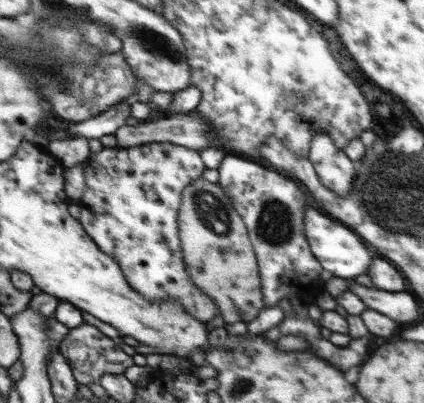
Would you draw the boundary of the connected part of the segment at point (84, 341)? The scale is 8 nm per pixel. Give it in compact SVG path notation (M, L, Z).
M80 325L76 329L72 329L60 342L61 353L68 357L70 365L72 365L78 381L84 385L92 385L92 383L102 384L102 379L106 373L118 375L125 374L130 367L134 366L134 357L130 357L124 349L118 349L118 341L113 337L108 337L99 327L92 325Z

